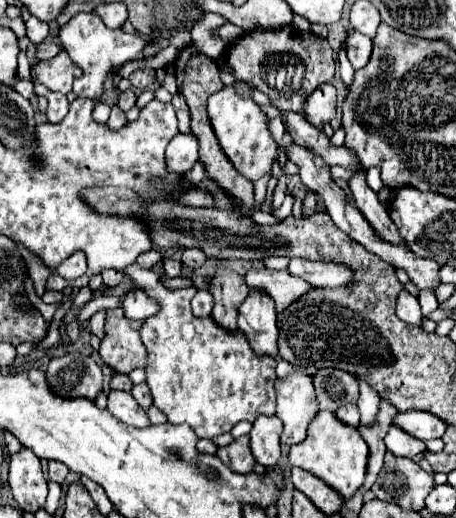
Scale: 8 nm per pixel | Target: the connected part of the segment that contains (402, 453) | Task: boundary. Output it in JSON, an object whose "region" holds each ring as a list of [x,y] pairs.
{"region":[[[392,425],[388,435],[384,437],[384,443],[386,443],[386,449],[392,451],[394,455],[398,457],[414,457],[418,455],[420,451],[426,449],[426,445],[420,441],[420,439],[414,439],[412,435],[408,435],[406,431],[402,431],[400,427]]]}

